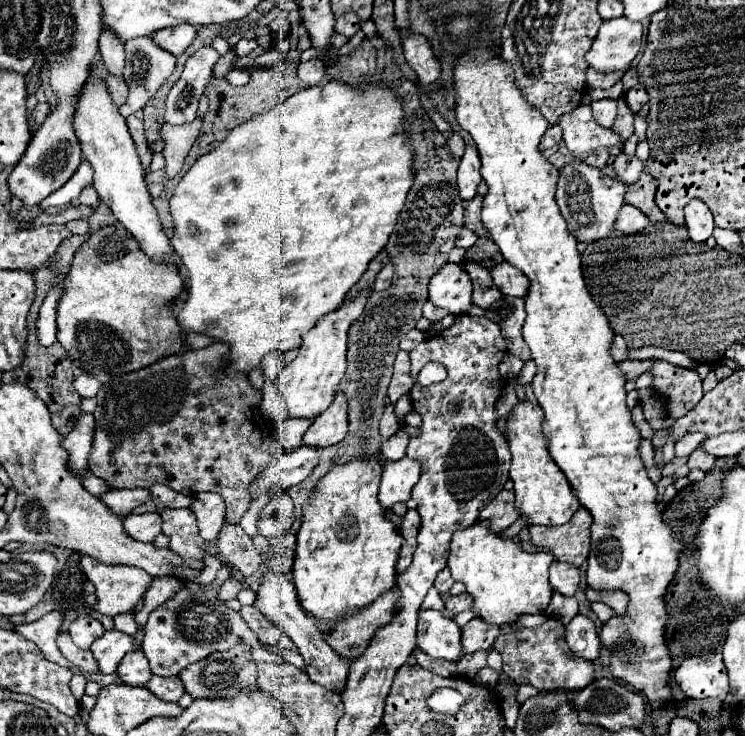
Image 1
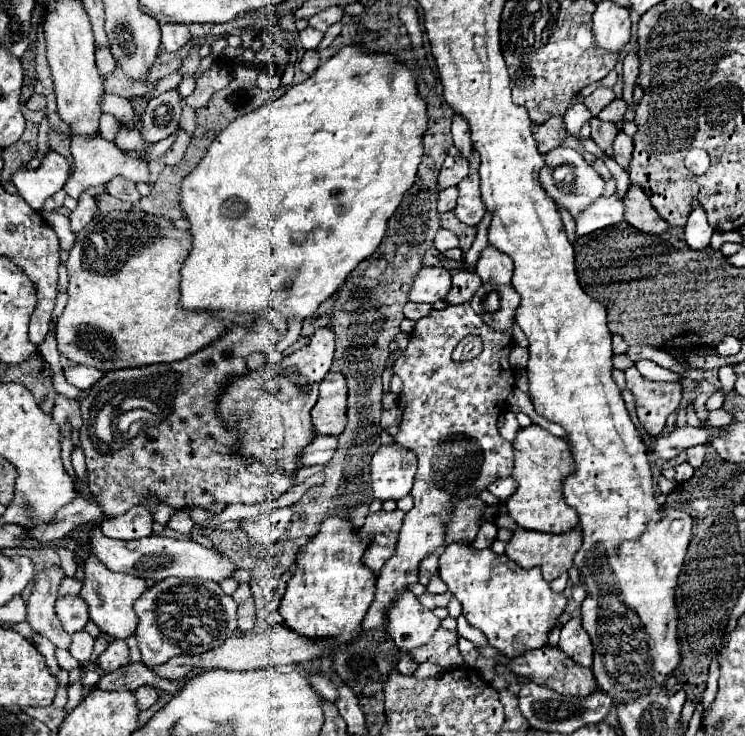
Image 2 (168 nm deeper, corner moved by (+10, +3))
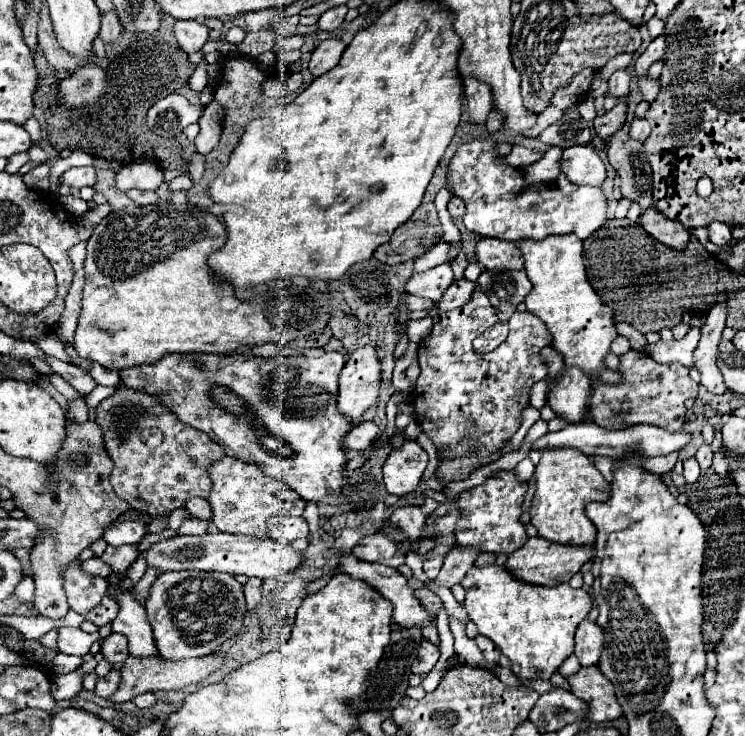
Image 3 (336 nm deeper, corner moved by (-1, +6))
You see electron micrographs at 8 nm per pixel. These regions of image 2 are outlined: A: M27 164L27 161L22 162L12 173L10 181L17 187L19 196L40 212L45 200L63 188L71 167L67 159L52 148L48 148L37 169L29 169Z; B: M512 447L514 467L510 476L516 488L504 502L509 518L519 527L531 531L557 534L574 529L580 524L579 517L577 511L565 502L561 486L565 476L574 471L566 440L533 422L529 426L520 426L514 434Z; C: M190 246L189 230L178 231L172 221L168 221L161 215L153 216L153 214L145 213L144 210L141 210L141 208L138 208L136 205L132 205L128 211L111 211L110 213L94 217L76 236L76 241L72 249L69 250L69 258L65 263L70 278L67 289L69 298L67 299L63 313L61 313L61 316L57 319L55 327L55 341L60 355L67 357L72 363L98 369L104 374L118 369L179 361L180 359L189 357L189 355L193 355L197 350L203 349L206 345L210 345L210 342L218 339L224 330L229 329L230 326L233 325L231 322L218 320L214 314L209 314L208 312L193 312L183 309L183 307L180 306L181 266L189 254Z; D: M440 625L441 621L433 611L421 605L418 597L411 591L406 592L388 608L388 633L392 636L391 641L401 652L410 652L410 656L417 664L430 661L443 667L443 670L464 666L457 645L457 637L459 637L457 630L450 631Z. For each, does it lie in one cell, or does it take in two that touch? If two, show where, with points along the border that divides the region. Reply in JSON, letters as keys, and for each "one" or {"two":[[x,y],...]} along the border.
{"A":"one","B":"one","C":"one","D":{"two":[[439,625],[427,643],[409,651]]}}

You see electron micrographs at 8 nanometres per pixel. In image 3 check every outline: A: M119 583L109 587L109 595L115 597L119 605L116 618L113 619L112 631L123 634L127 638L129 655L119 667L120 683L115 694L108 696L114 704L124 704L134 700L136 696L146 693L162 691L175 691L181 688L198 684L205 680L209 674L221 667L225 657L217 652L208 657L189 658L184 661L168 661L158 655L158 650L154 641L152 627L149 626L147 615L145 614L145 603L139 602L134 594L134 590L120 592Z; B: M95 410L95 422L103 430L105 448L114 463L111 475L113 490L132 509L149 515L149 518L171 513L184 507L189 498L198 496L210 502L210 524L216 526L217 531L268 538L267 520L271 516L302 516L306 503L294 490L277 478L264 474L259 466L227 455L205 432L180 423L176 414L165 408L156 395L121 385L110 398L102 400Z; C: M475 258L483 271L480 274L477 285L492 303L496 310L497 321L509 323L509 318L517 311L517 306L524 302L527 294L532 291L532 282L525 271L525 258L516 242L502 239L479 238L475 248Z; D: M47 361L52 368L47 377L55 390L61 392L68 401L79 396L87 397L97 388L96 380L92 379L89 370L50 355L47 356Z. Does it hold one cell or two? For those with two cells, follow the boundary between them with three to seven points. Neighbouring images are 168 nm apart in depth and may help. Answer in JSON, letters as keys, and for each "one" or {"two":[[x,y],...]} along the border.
{"A":{"two":[[128,655],[142,658],[159,655]]},"B":{"two":[[225,454],[207,469],[210,482],[207,499]]},"C":{"two":[[483,269],[504,269],[524,269]]},"D":{"two":[[52,371],[57,372],[81,395]]}}

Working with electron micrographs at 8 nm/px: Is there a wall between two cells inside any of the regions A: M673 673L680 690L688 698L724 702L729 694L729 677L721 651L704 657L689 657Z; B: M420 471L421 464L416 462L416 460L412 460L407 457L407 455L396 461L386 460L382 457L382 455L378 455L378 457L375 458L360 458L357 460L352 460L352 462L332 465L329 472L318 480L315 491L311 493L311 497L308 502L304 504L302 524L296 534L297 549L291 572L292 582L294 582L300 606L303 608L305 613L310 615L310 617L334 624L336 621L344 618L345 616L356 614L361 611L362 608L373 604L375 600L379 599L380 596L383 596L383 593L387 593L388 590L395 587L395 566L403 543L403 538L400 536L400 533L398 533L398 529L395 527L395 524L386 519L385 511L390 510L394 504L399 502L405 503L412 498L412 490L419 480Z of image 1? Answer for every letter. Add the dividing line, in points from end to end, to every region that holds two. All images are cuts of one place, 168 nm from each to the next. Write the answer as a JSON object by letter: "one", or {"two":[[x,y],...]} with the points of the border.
{"A":"one","B":{"two":[[384,459],[377,488],[377,501],[386,509]]}}

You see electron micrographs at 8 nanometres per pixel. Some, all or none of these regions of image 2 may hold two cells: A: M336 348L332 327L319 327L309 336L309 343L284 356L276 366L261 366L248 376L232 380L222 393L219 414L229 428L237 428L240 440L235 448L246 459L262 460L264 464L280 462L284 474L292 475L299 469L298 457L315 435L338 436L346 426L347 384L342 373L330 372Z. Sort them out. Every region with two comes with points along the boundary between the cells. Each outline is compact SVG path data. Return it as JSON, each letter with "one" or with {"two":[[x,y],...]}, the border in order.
{"A":{"two":[[329,371],[318,385],[316,401],[310,410],[311,424],[315,434]]}}

